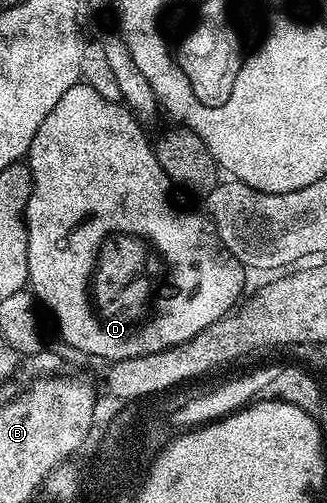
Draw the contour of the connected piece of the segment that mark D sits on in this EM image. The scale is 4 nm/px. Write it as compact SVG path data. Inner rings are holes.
M80 83L69 87L69 91L61 95L57 107L53 107L53 111L45 115L45 123L41 123L41 127L37 127L37 135L33 135L29 154L31 194L25 220L27 222L27 254L29 255L27 280L30 292L35 294L38 304L46 312L47 309L51 312L51 317L55 320L55 325L59 328L59 333L69 348L76 349L77 352L84 353L87 357L100 357L103 363L141 355L153 355L157 351L177 347L177 343L185 343L193 339L193 335L205 331L205 327L227 316L232 312L236 302L244 296L245 266L229 252L225 243L221 243L210 216L198 217L195 213L186 213L171 202L171 192L173 192L171 180L165 175L152 142L149 137L147 141L143 129L144 126L136 121L135 114L126 105L105 99L97 95L93 87Z

